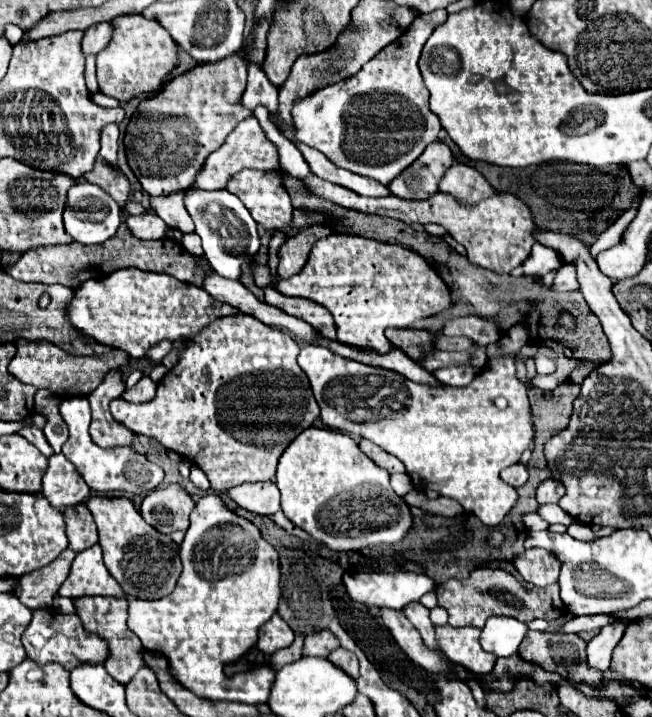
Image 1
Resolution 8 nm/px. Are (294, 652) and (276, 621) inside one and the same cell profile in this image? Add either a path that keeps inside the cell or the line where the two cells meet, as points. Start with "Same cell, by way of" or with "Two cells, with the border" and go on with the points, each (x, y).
Two cells, with the border (268, 657), (272, 656), (276, 651), (279, 651), (284, 647), (289, 647), (294, 642), (295, 634)

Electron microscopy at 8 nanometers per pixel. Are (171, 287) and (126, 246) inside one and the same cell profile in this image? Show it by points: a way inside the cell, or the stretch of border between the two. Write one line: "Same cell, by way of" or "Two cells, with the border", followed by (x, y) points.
Two cells, with the border (85, 282), (111, 275), (123, 268), (134, 267), (142, 271), (169, 273), (176, 277), (176, 279), (180, 279), (180, 281), (203, 287)

